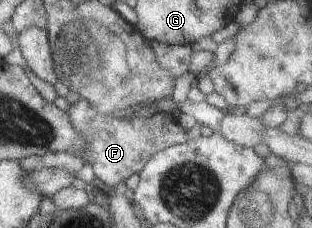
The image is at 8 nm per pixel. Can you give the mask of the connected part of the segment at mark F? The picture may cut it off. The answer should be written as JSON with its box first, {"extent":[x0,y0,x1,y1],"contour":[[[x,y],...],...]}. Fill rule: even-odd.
{"extent":[65,99,187,189],"contour":[[[84,99],[69,105],[65,111],[71,127],[83,137],[84,149],[77,157],[91,166],[94,177],[110,189],[133,174],[138,174],[151,155],[166,147],[187,141],[186,130],[179,126],[171,113],[154,113],[147,117],[124,119],[114,115],[97,113]]]}

